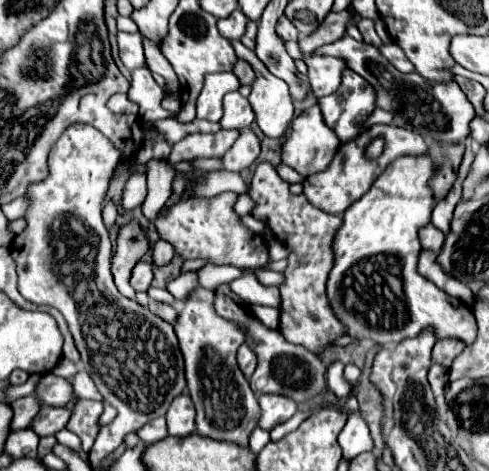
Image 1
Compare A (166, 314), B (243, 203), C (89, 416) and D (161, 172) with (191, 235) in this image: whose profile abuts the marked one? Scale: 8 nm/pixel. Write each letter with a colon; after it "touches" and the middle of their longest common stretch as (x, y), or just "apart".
A: apart
B: touches (233, 206)
C: apart
D: touches (168, 199)

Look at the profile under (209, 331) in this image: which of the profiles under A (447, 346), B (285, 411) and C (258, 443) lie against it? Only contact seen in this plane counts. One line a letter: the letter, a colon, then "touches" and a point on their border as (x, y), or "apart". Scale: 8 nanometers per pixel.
A: apart
B: touches (259, 409)
C: touches (249, 436)

